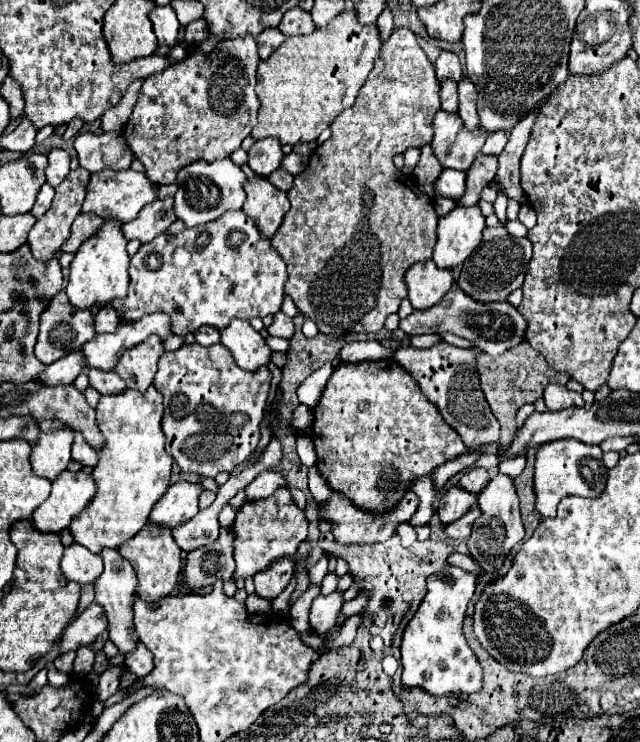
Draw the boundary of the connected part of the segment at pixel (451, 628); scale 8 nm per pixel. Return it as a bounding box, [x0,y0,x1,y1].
[400,566,484,696]

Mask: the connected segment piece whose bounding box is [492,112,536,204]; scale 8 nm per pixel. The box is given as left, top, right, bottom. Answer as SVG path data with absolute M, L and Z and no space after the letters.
M536 112L520 120L520 124L516 124L516 128L510 130L508 144L498 156L498 170L492 180L492 188L502 192L508 200L518 200L520 204L528 202L520 186L520 158L528 144L528 136L530 136L534 120L536 120Z

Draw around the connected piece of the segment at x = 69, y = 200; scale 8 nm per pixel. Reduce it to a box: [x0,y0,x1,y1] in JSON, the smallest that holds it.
[28,168,90,260]

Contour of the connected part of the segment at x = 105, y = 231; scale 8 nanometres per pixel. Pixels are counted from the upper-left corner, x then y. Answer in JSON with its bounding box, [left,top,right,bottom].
[66,220,130,310]

